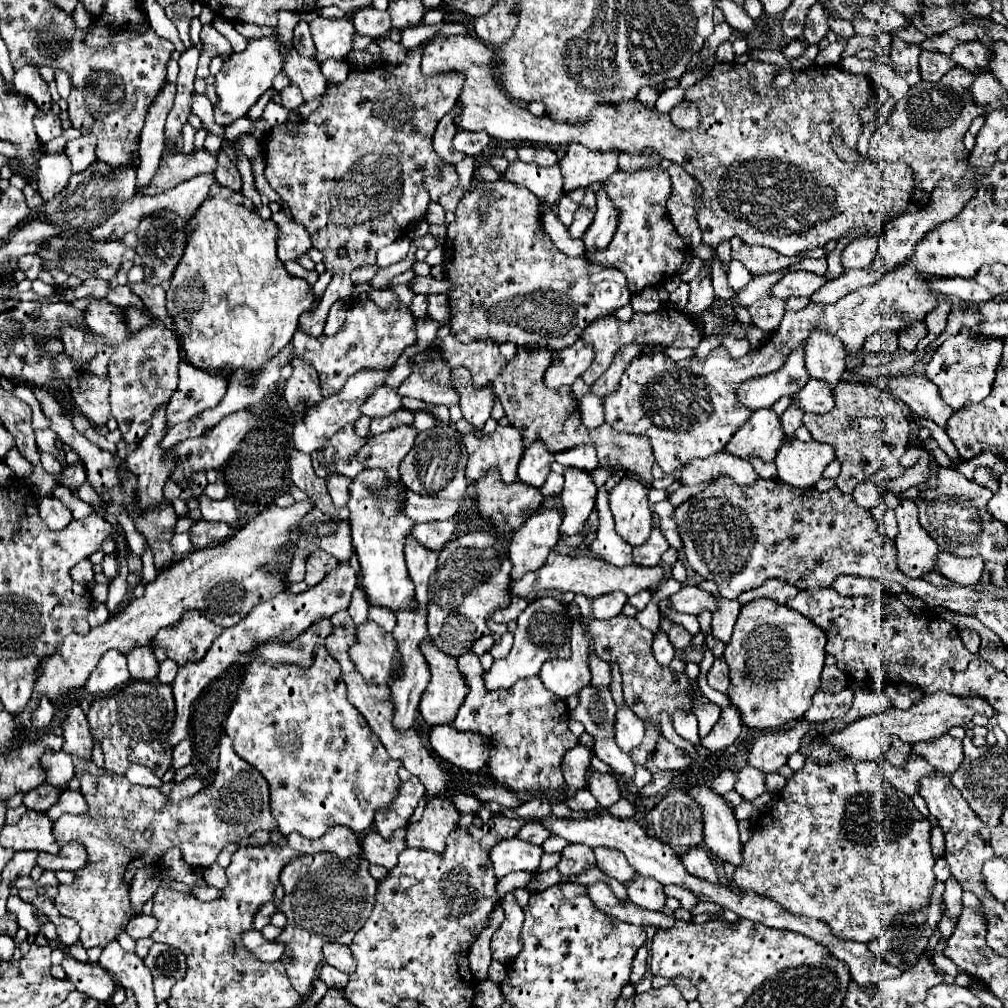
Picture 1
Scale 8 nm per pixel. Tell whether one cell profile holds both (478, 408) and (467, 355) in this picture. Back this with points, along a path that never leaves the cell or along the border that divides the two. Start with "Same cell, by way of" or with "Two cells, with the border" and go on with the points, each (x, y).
Two cells, with the border (452, 369), (457, 366), (467, 368), (476, 387), (492, 385)

